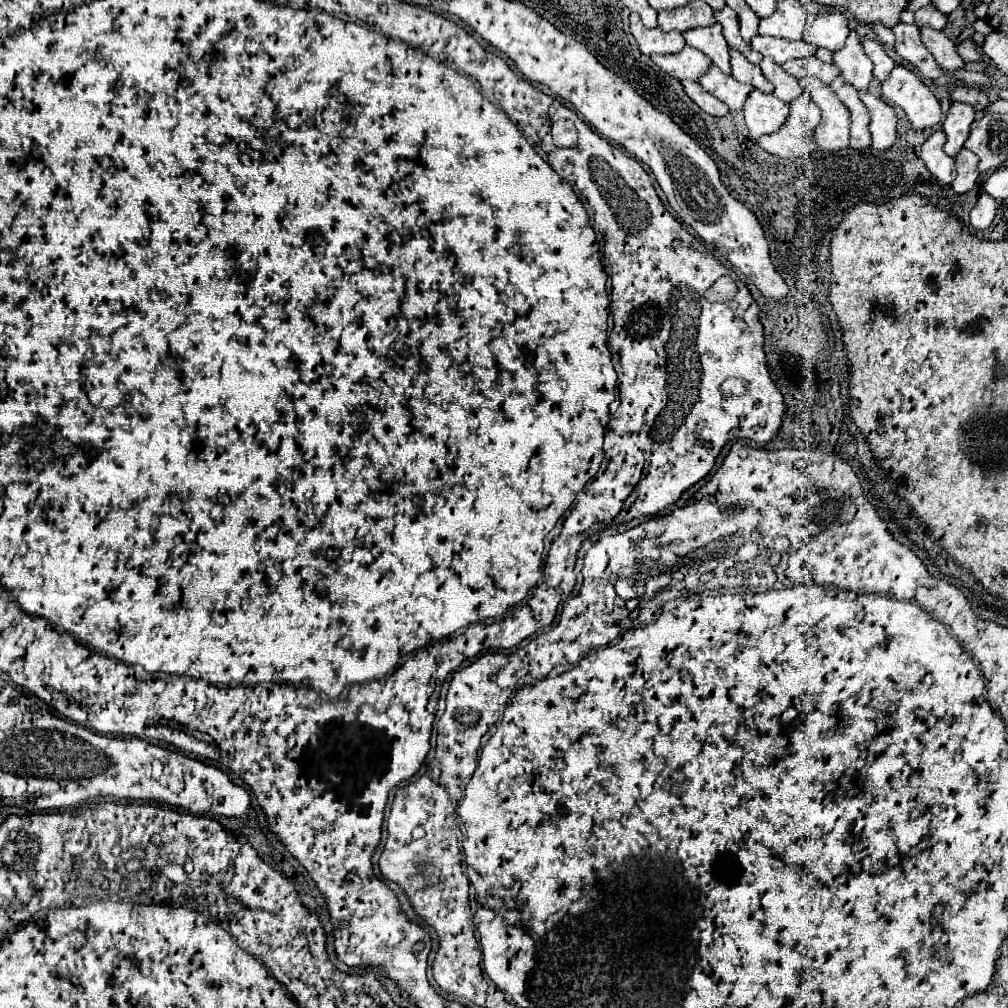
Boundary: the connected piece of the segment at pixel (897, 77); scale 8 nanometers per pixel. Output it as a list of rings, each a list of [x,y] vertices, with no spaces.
[[[896,65],[890,77],[882,81],[882,95],[902,107],[916,129],[934,127],[942,119],[942,109],[934,93],[904,65]]]

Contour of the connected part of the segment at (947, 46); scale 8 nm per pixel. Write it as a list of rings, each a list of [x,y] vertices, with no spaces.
[[[920,25],[920,37],[922,37],[922,43],[926,45],[926,49],[934,55],[934,59],[938,61],[938,65],[946,71],[956,71],[956,69],[962,69],[964,67],[964,61],[960,59],[960,55],[956,53],[954,49],[954,43],[942,33],[942,31],[936,31],[932,27],[926,27],[926,25]]]

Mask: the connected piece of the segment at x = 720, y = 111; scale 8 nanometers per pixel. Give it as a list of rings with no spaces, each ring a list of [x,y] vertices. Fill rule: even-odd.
[[[684,79],[682,85],[684,85],[686,95],[688,95],[702,111],[706,111],[708,115],[724,117],[724,115],[728,113],[728,107],[726,107],[720,99],[716,99],[714,95],[710,95],[698,81],[688,81],[688,79]]]

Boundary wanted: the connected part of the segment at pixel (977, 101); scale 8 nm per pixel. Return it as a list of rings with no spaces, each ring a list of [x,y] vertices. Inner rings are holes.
[[[958,85],[952,93],[952,101],[962,101],[962,103],[968,103],[972,105],[978,113],[982,113],[986,107],[988,107],[988,95],[982,91],[982,89],[976,89],[976,87],[966,87],[966,85]]]

